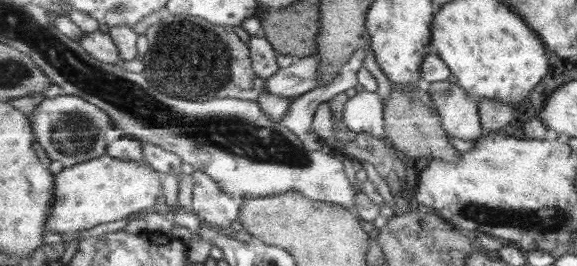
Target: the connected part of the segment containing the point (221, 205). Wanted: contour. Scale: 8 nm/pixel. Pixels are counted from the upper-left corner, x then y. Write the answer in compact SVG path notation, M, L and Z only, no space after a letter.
M194 170L191 176L194 178L194 200L190 210L198 216L198 220L204 220L213 226L221 228L233 226L232 222L240 217L240 200L232 197L216 180L205 172Z

